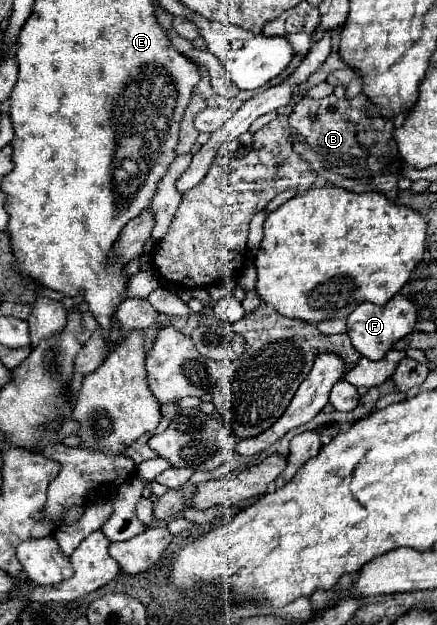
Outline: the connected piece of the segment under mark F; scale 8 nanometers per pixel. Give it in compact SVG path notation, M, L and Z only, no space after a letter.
M394 295L386 305L374 305L374 303L362 303L348 315L348 337L354 345L354 349L372 361L382 359L382 355L402 337L414 331L416 325L416 307L404 297Z

